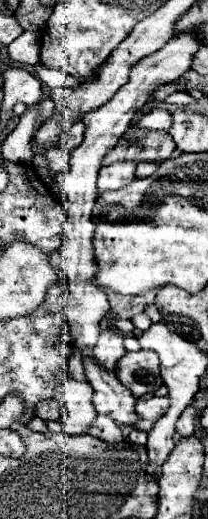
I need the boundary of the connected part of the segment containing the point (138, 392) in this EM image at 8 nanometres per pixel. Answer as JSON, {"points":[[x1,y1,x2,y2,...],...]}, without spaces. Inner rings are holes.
{"points":[[152,351,126,353,118,365,118,379,138,399,144,393,154,393,162,385,160,361]]}

